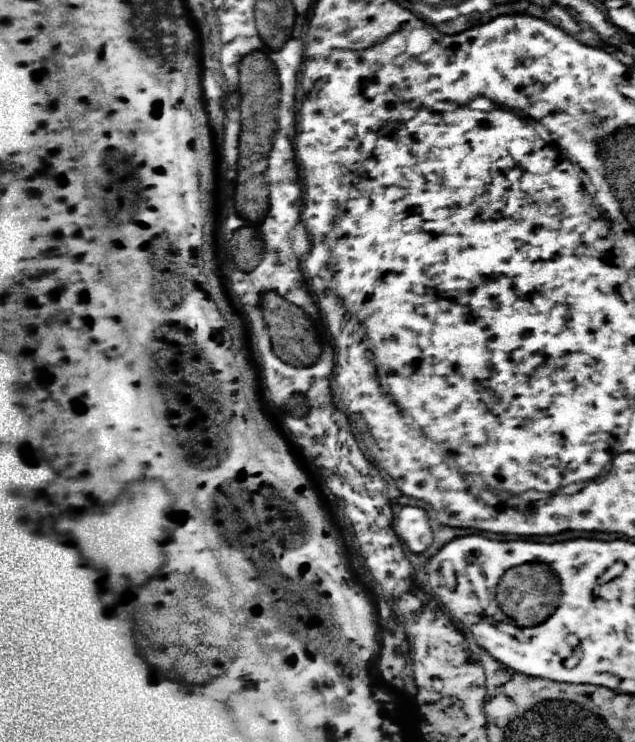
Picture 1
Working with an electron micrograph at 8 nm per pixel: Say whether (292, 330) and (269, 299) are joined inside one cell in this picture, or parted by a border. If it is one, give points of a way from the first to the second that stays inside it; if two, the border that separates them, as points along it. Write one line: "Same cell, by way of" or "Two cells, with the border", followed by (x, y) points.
Same cell, by way of (286, 309)

